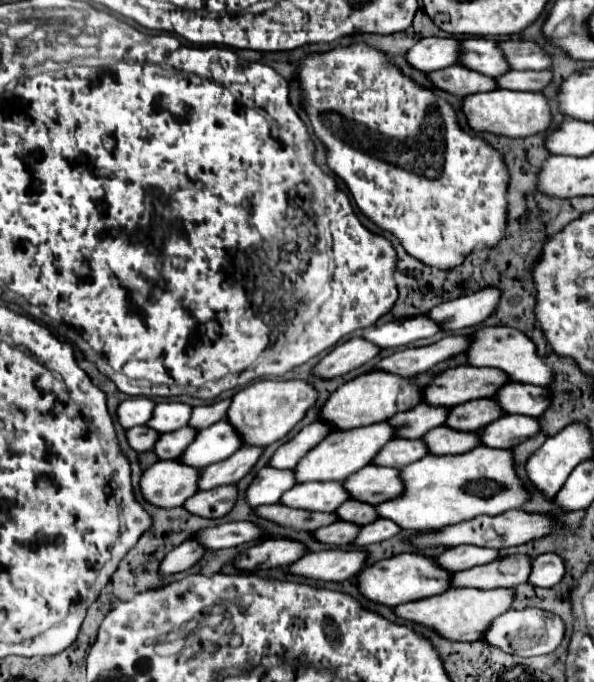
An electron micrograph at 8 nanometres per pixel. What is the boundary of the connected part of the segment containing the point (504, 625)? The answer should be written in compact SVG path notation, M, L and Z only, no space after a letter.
M525 608L525 610L509 610L497 622L493 622L489 634L485 634L485 640L491 646L499 646L501 650L517 656L541 656L553 652L565 636L565 624L559 616L553 612L545 612L539 608Z

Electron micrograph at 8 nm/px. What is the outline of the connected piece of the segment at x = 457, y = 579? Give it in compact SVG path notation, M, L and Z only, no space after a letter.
M513 554L499 558L495 562L475 566L471 570L453 574L453 588L515 588L525 584L533 568L533 558L529 554Z

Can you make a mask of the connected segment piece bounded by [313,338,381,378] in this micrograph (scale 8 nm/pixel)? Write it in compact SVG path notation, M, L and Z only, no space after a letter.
M351 338L341 346L335 346L315 368L315 376L319 378L335 378L343 376L353 368L359 368L367 362L371 362L381 348L365 338Z

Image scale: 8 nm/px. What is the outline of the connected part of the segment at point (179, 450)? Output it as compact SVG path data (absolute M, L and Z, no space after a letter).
M185 426L181 430L161 434L161 438L153 450L161 460L179 458L179 454L183 454L187 450L187 446L195 440L195 436L197 436L197 430L191 426Z

